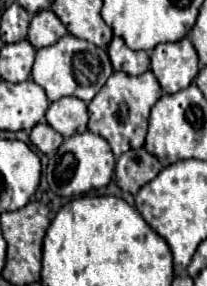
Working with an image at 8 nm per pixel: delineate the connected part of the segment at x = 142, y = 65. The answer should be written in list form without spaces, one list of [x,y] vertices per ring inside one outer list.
[[[114,38],[108,44],[108,56],[112,60],[114,70],[120,70],[128,76],[140,76],[150,70],[150,56],[148,52],[134,52],[130,50],[122,38]]]

